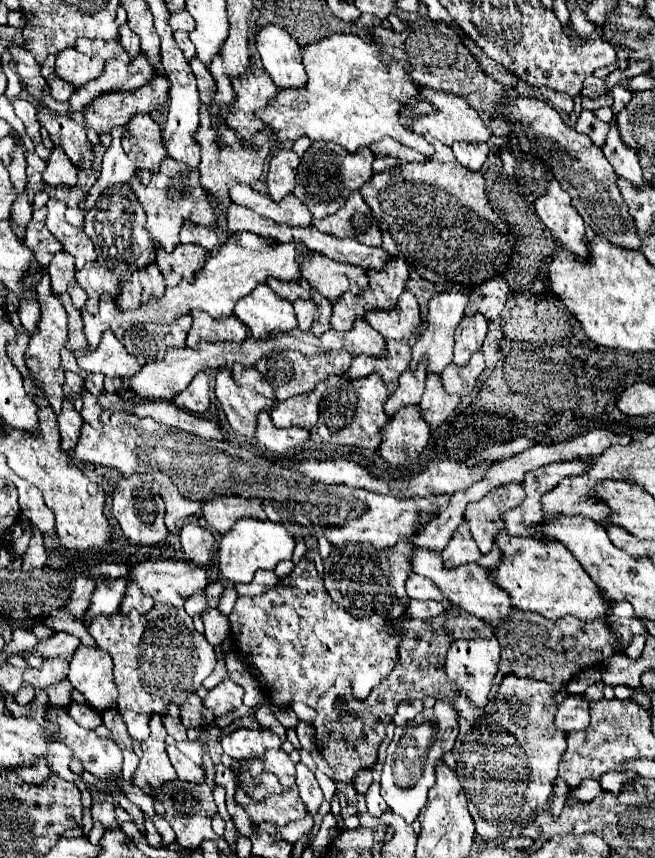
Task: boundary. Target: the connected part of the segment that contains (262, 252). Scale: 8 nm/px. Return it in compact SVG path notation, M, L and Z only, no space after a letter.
M238 232L238 240L228 238L228 242L222 244L218 254L212 256L206 262L206 266L194 276L194 282L182 280L182 284L178 284L174 288L166 288L166 292L160 300L150 300L150 302L142 304L135 310L122 311L110 296L102 296L98 314L88 314L86 310L82 310L84 334L88 338L88 348L94 350L98 346L104 330L111 330L121 340L129 326L136 323L166 322L166 324L170 324L170 320L178 320L180 316L186 316L194 310L204 310L212 318L230 316L236 302L244 294L252 292L258 284L266 284L268 278L300 280L302 272L300 272L298 258L300 256L310 256L310 254L312 252L304 244L288 242L288 244L270 246L254 232Z

